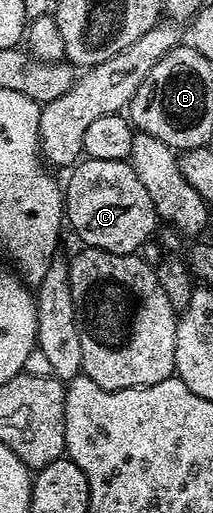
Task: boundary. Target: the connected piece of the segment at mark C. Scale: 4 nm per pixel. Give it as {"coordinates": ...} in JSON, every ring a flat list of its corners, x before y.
{"coordinates":[[83,159,80,160,70,172,71,171,71,178,68,179,67,185,65,181,65,221,69,226,70,232,72,229,72,231,83,240,82,244,84,246,93,249,104,249,110,253,138,254,140,252,139,248,141,248,150,237,152,240,153,234,156,232,157,224,155,225,155,221,157,222,157,214,155,205,149,199,149,191,145,191,144,185,141,184,141,179,137,179,134,167,127,161,114,161,113,159]]}

